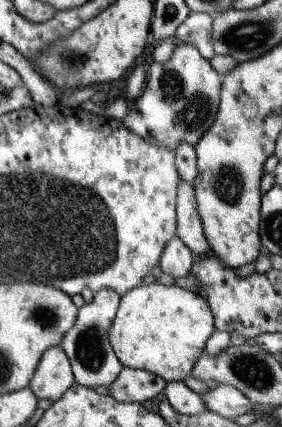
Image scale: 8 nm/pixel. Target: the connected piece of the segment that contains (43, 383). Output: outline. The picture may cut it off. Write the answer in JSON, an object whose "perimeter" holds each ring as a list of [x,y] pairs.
{"perimeter":[[[58,345],[43,351],[27,386],[38,400],[55,402],[74,383],[71,365]]]}

